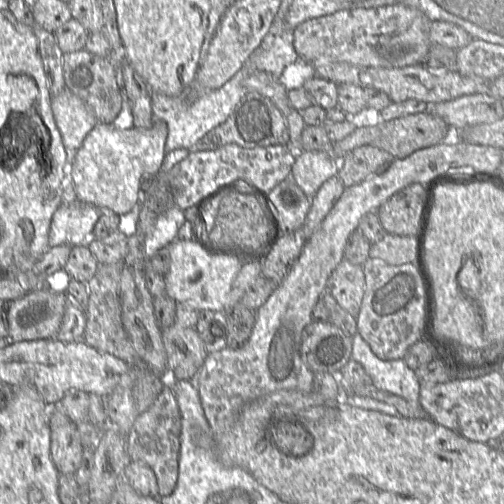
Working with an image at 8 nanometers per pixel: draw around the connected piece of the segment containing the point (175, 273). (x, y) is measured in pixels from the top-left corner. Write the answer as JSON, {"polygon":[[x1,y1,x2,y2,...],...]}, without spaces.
{"polygon":[[176,239,167,246,169,268,164,275,165,294,177,303,198,311,225,313,230,308,230,292,242,264,233,256,210,255,197,243]]}

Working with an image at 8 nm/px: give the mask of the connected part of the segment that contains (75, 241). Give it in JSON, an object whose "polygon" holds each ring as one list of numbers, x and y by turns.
{"polygon":[[78,198,62,202,52,217,49,246,87,246,95,238,93,229,100,216,99,208]]}

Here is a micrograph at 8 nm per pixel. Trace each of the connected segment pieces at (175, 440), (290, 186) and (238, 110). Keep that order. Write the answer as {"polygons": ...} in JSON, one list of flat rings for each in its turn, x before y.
{"polygons":[[[167,384,153,404,136,418,126,437,126,449,130,460,143,462,153,470,157,479,159,497,170,495,177,483,180,433,180,410,173,385]],[[291,177,277,184,269,192,269,198,279,236,303,227,310,209,310,197]],[[247,93,237,104,229,117,204,135,195,145,195,150,216,150,228,144,243,148,289,145,290,136,287,123,280,110,267,97,257,93]]]}

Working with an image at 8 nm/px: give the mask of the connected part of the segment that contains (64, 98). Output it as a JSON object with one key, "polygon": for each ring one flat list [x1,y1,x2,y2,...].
{"polygon":[[67,87,59,94,52,95,51,109,63,141,63,145,70,158,73,158,78,148,81,147,86,136,98,123,92,110]]}

